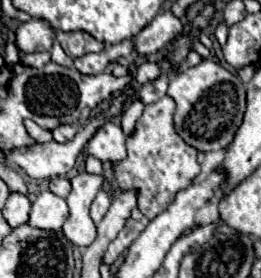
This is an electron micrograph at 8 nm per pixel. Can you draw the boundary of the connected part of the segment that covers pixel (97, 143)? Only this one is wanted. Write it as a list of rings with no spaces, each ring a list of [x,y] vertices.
[[[104,121],[102,127],[96,129],[92,139],[86,145],[86,151],[100,161],[116,161],[124,159],[126,155],[126,135],[122,133],[120,125],[114,121]]]

